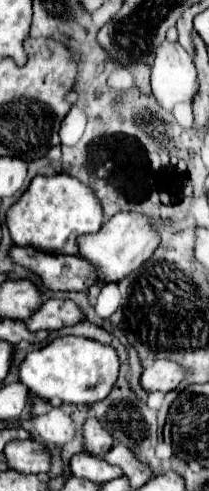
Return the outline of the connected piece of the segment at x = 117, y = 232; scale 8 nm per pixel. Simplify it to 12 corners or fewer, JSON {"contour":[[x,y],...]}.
{"contour":[[121,211],[77,239],[97,283],[121,283],[153,255],[159,233]]}

